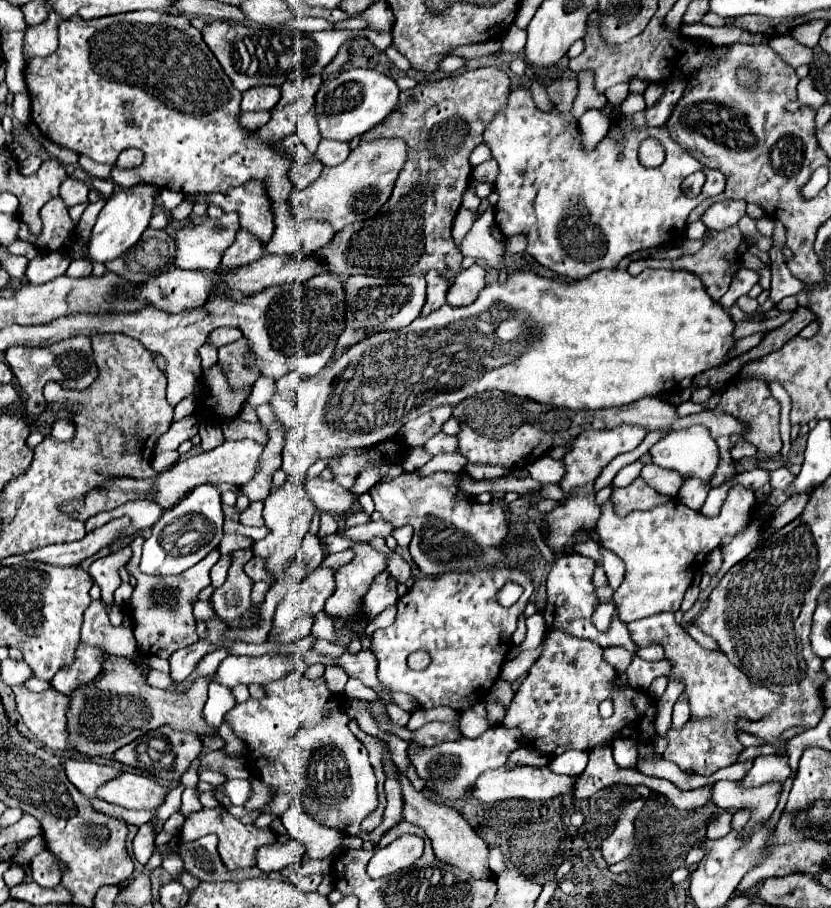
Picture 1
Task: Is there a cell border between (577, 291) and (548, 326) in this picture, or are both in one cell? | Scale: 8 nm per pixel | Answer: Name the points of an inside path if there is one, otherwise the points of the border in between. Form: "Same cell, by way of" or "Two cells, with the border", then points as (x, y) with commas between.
Same cell, by way of (555, 328)

